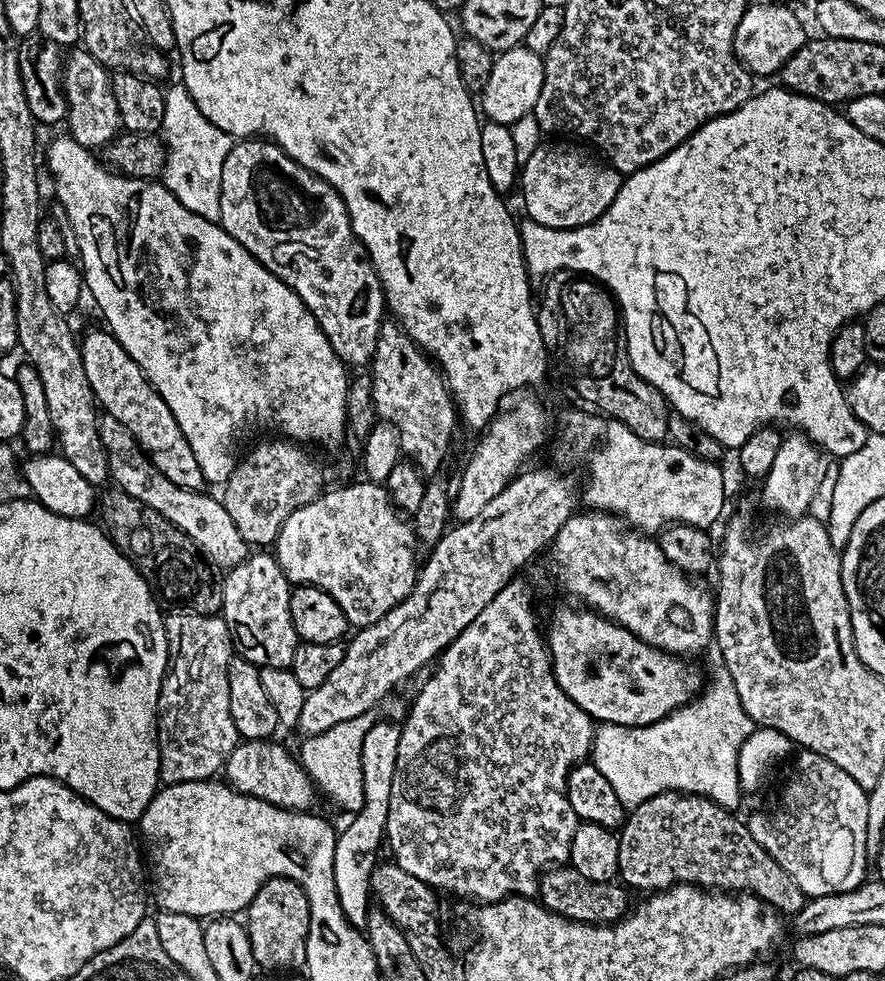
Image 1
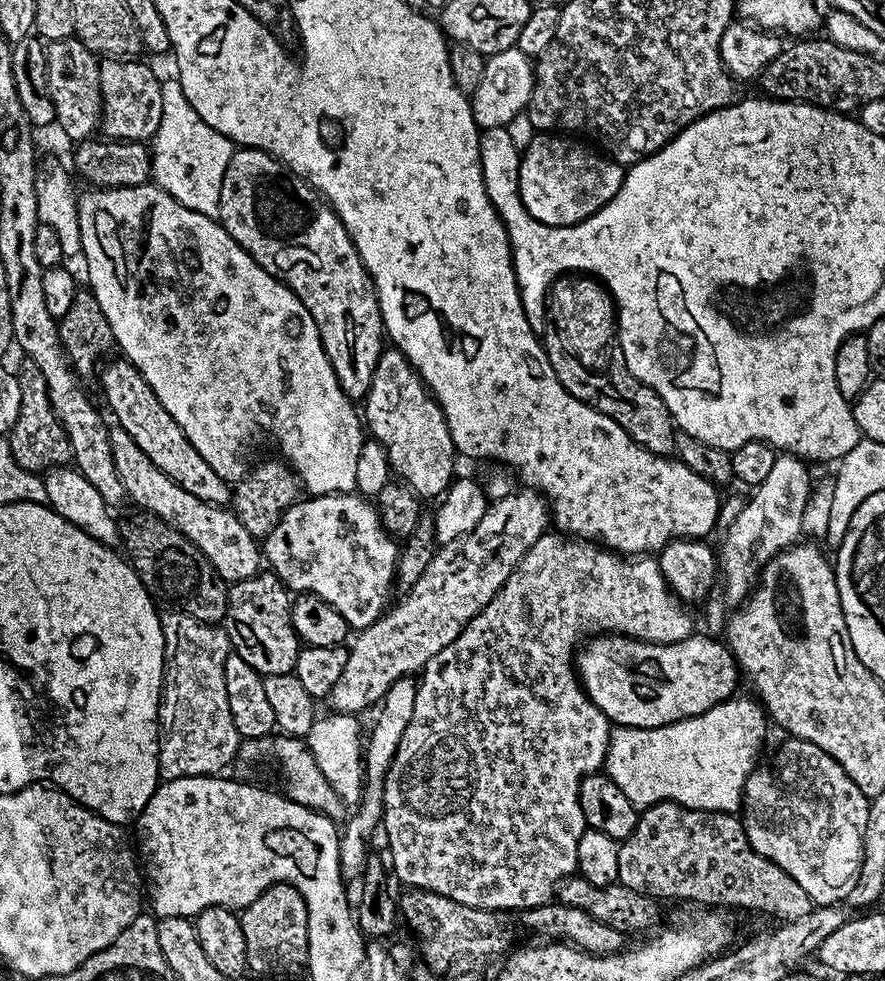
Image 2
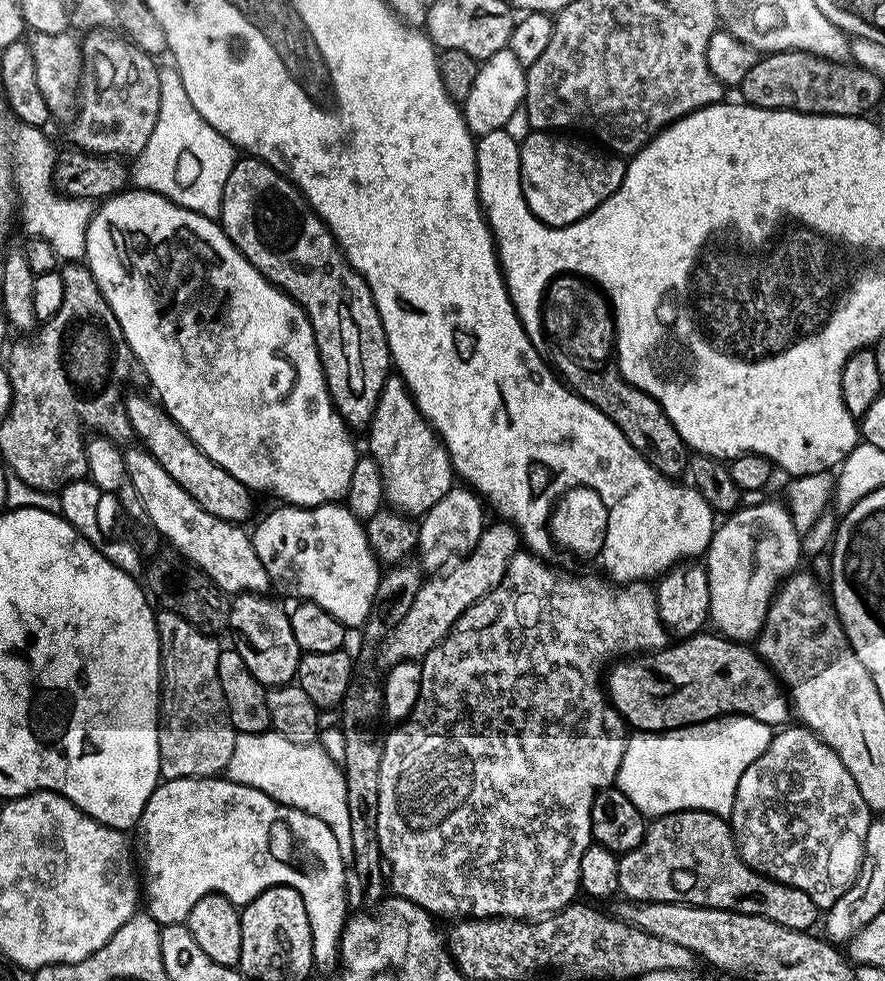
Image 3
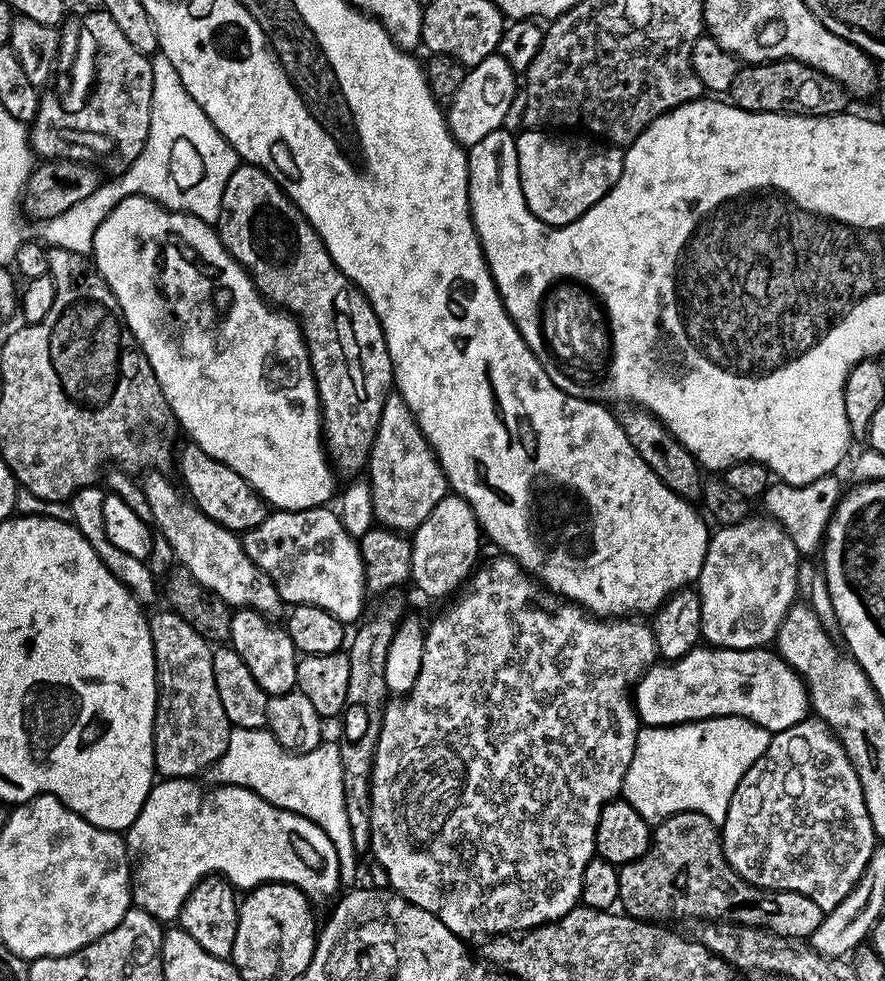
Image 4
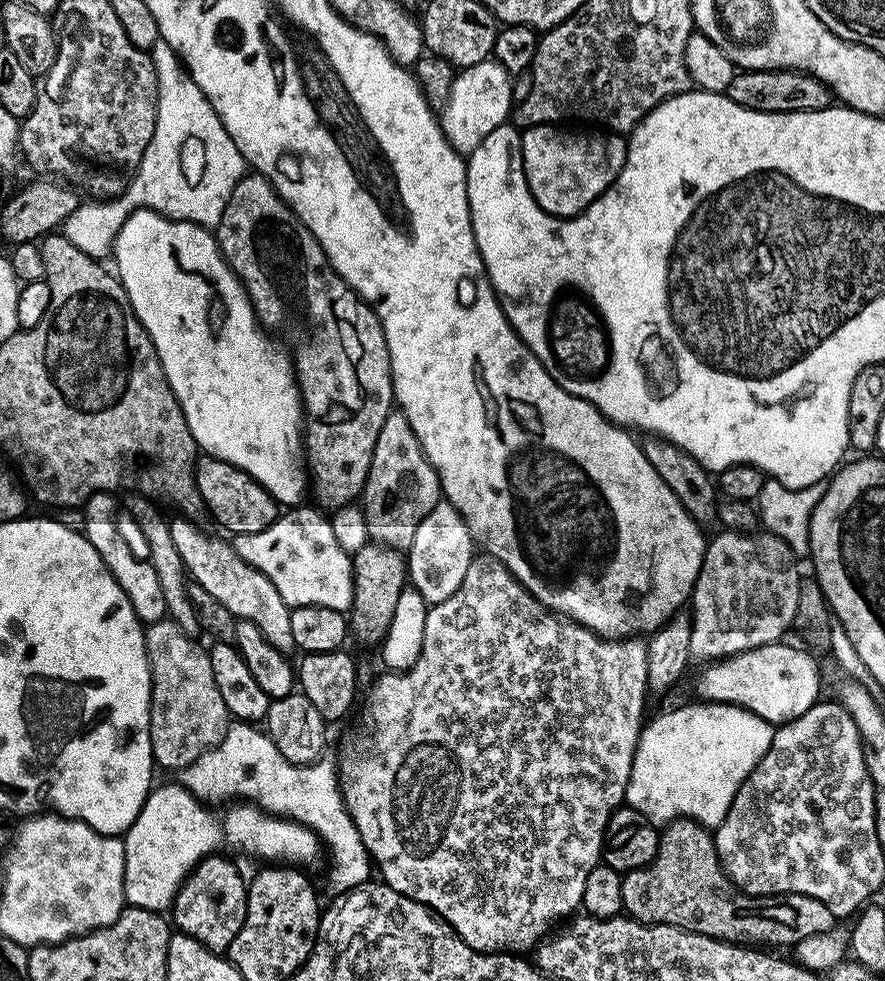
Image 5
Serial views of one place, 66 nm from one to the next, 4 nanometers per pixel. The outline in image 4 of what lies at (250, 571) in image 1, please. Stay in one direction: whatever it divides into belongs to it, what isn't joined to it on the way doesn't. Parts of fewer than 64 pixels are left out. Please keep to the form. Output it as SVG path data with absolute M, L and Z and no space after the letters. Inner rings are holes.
M237 608L230 622L230 647L236 651L238 658L242 658L242 662L246 662L250 674L254 674L258 686L262 686L267 696L286 694L296 688L298 653L287 627L280 625L279 628L276 622L252 608Z

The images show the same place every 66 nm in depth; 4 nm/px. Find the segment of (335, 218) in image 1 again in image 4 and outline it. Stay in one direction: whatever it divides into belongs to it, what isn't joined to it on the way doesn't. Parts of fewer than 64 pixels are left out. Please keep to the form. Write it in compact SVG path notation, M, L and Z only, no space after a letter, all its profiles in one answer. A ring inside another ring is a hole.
M240 162L237 163L234 174L230 174L230 182L226 182L226 190L222 194L218 231L220 234L220 241L223 242L224 248L240 263L240 265L242 265L244 271L248 273L248 277L252 279L252 284L260 291L260 295L263 296L269 304L287 312L288 315L293 316L300 324L300 329L304 335L304 341L308 347L308 357L310 358L312 373L316 379L316 389L320 395L322 435L326 445L326 451L330 457L331 463L334 465L335 471L337 473L363 473L368 462L370 450L374 446L374 438L378 434L378 418L382 418L382 406L394 388L388 343L384 337L380 319L376 317L376 311L372 308L372 303L364 297L364 293L361 292L352 281L346 278L346 274L342 274L342 270L332 261L330 254L326 250L326 246L322 242L322 238L316 233L314 226L310 226L310 222L304 217L302 210L298 210L296 203L284 193L282 186L278 186L278 182L274 182L274 178L270 178L270 174L266 174L258 166Z

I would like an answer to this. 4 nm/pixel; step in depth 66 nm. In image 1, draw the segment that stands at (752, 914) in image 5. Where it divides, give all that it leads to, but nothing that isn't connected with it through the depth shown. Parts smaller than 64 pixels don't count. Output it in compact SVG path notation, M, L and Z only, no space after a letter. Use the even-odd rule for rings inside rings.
M664 792L661 796L650 798L645 804L637 804L631 809L618 835L619 879L629 889L641 888L644 894L655 894L665 888L675 888L677 884L693 884L720 894L756 896L763 904L770 905L781 914L800 912L806 903L798 882L794 882L794 878L790 878L790 874L786 874L786 870L782 870L782 866L778 866L778 862L774 862L774 858L770 858L770 854L766 854L758 842L754 842L747 823L707 796Z

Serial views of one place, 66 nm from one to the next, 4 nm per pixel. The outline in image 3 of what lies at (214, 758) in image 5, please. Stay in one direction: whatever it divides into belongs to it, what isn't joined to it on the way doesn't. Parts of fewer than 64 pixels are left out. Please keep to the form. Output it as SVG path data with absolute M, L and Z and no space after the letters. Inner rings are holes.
M325 727L319 733L318 742L315 744L299 744L290 742L290 738L282 738L274 730L259 732L258 734L239 733L234 742L234 750L230 754L230 762L226 769L227 779L238 782L242 786L250 786L254 790L262 790L278 804L285 804L291 808L302 810L311 816L317 816L326 822L333 831L338 842L338 850L345 857L351 857L352 843L350 842L350 806L346 802L346 778L341 765L337 762L344 759L344 733L339 727Z

